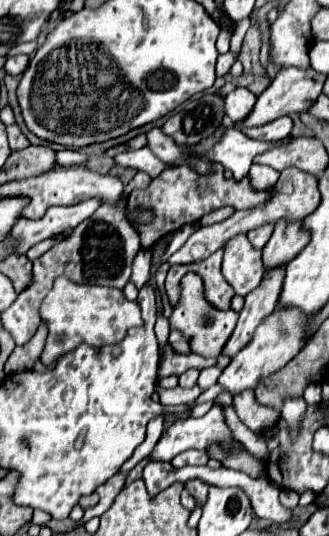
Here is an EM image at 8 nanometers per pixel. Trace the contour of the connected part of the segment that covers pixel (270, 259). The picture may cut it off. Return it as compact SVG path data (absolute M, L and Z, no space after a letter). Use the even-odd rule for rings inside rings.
M275 223L275 231L267 245L263 247L263 265L265 273L283 267L309 243L309 235L301 231L301 223Z

